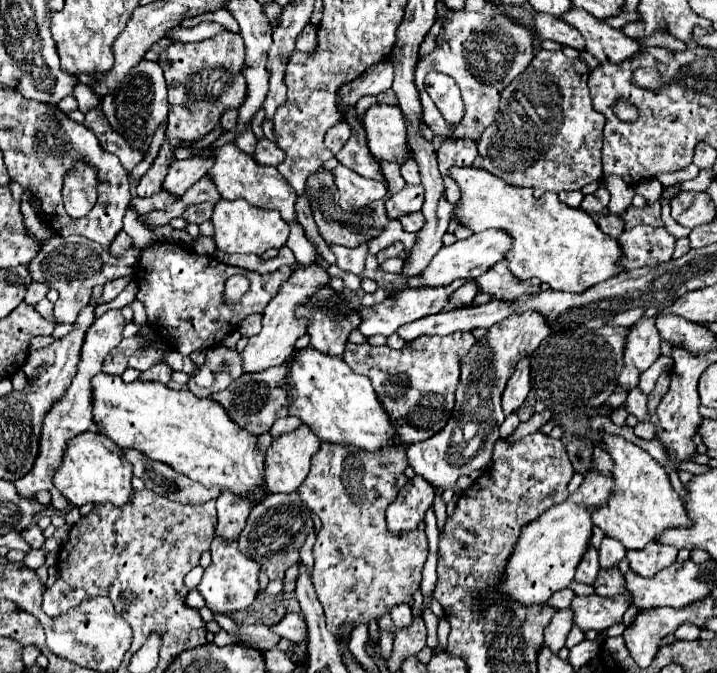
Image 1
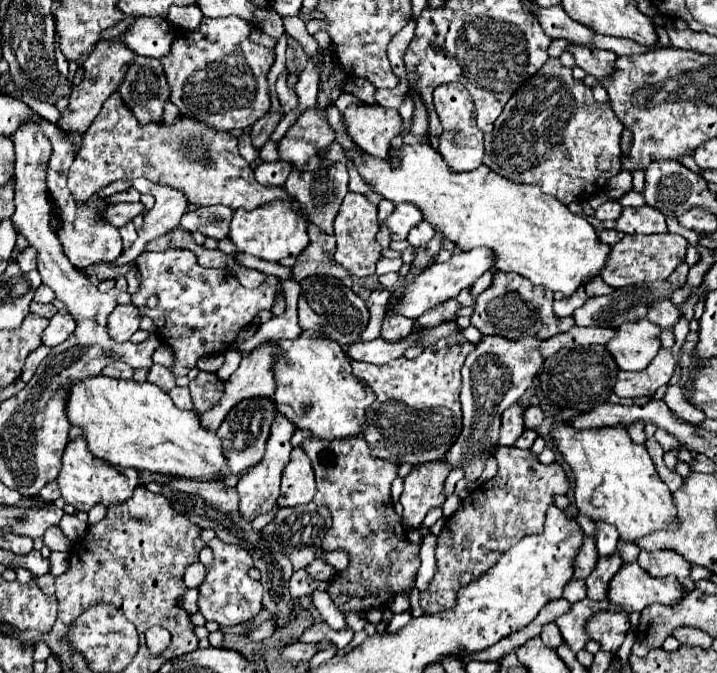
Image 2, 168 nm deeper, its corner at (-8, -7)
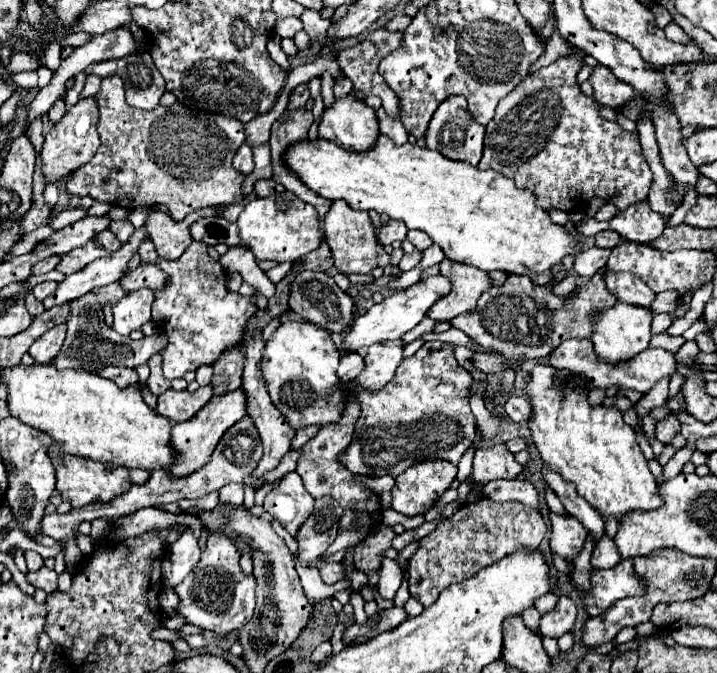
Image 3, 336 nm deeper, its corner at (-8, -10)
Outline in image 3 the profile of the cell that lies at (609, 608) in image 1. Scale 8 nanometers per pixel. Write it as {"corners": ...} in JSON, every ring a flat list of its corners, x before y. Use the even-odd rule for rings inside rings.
{"corners":[[560,596,556,610,542,616,540,634,550,636,550,638,560,638,572,628,572,624,576,622,576,616,578,616,578,608,574,600,568,596]]}

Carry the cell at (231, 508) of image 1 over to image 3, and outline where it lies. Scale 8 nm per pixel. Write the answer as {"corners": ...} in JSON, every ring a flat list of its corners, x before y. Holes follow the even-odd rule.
{"corners":[[252,332,246,336,246,346,244,346,244,354,246,354,246,366,244,366,244,374,242,374,242,388,246,390,248,396,248,416,254,418,254,424,260,432,260,440,264,444,264,456,258,462,256,470,252,472,252,478,260,478,270,472,272,468,276,468,276,464,280,462,280,458,290,450,290,442,296,434,294,428,290,428,290,424,284,420,284,416,280,416,280,412,276,410,276,406,272,404,270,396,268,396,268,388,264,384,264,376,262,376,262,368,260,368,260,360,262,360,262,352,264,352,264,340,262,340,262,332]]}

